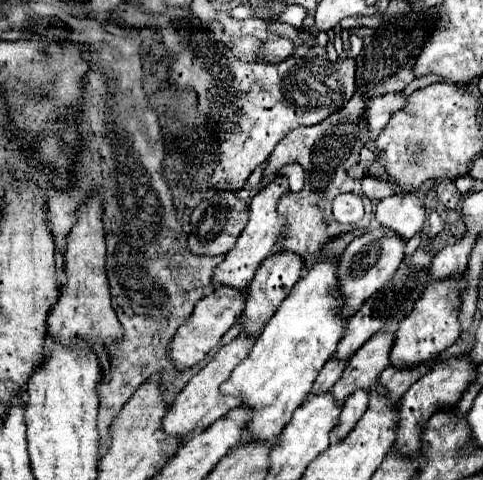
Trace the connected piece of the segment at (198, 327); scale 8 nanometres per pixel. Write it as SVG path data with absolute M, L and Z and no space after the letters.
M217 285L213 287L213 293L209 293L207 297L203 297L193 313L189 315L189 319L177 329L175 337L171 339L169 343L169 357L171 361L175 363L175 369L177 371L183 371L187 367L193 367L197 365L213 347L217 347L219 339L225 335L225 331L237 321L237 315L241 315L243 311L243 305L245 305L245 291L237 291L233 287L223 287L223 285Z

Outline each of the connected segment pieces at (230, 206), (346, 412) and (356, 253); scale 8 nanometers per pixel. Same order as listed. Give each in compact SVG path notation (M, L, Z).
M221 191L221 193L209 195L191 213L191 233L187 239L187 249L193 251L193 255L197 255L197 257L225 255L235 245L241 231L245 229L247 213L249 213L247 203L243 199L239 199L237 193L233 193L233 191Z
M357 389L345 399L345 405L339 415L339 423L335 427L339 439L343 439L355 427L355 423L367 411L367 405L369 405L369 393L365 389Z
M379 227L379 229L371 229L359 237L355 237L347 249L341 253L339 257L339 265L337 265L337 287L339 287L339 295L341 295L341 315L343 319L349 319L351 315L357 313L357 307L361 307L361 303L365 303L365 299L369 299L369 295L375 295L377 291L381 291L381 287L385 287L385 283L389 283L389 279L393 279L397 267L401 265L403 259L403 249L405 243L401 241L401 237L397 237L397 233Z

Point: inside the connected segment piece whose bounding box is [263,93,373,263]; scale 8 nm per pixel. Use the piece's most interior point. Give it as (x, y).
(325, 150)

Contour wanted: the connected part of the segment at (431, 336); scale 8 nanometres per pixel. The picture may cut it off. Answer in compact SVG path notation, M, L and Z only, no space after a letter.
M443 279L443 281L431 281L429 287L421 293L421 299L417 299L417 307L399 323L399 329L395 333L395 341L389 353L389 363L393 367L409 369L417 367L421 363L433 361L439 353L443 353L449 345L453 345L459 339L459 307L461 307L461 291L467 287L465 279Z

